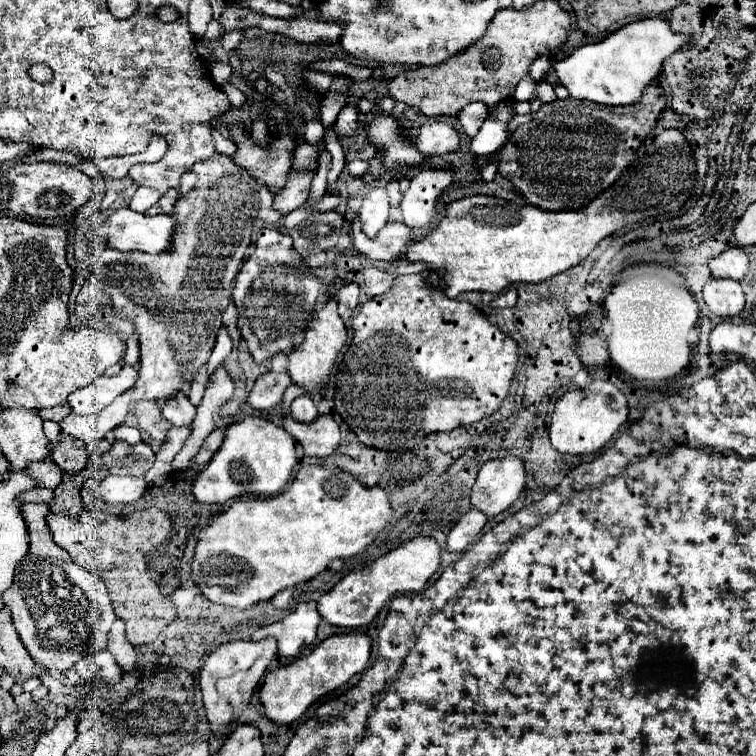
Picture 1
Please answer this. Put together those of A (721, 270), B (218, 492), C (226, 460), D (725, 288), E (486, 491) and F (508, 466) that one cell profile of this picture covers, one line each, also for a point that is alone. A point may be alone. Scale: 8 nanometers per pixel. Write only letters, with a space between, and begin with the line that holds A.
A
B C
D
E F

